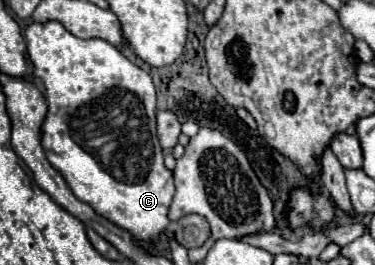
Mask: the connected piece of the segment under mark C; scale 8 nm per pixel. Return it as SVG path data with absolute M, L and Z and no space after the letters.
M47 21L47 23L31 23L27 29L25 29L25 41L27 41L27 51L29 51L29 57L35 65L35 75L41 79L43 87L45 87L45 99L47 99L47 117L45 117L45 123L43 123L43 149L45 149L45 155L47 159L51 161L51 165L65 177L67 185L71 187L71 191L75 193L77 199L85 201L87 205L91 205L97 215L105 217L107 221L111 221L113 225L125 229L131 233L133 241L143 241L143 243L153 243L157 241L157 237L167 231L169 227L169 205L171 205L171 199L175 195L175 185L173 185L173 171L169 171L163 163L163 149L159 145L159 139L157 139L157 133L155 133L155 113L157 113L157 97L155 97L155 87L153 87L153 81L151 77L139 69L137 65L133 65L129 59L125 59L121 55L121 51L113 45L109 45L107 41L103 39L79 39L75 37L73 33L69 33L59 21Z

